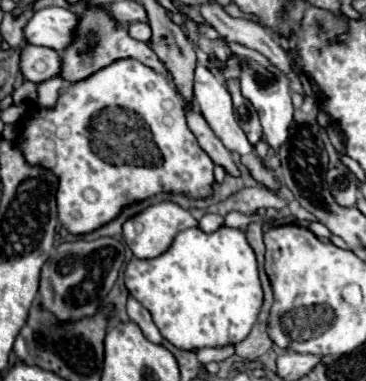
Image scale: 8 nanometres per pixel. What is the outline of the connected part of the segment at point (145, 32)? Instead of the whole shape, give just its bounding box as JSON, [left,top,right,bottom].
[127,21,151,43]

